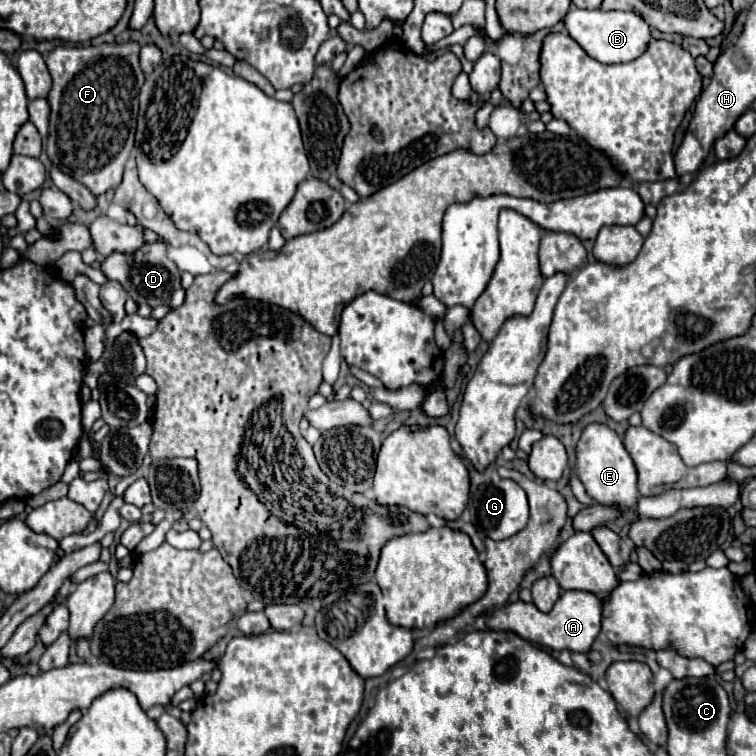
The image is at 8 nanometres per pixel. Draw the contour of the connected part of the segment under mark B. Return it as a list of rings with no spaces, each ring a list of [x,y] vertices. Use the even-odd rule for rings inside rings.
[[[571,9],[565,19],[567,33],[585,49],[587,55],[601,63],[627,63],[641,57],[651,41],[651,27],[633,11],[587,11]]]

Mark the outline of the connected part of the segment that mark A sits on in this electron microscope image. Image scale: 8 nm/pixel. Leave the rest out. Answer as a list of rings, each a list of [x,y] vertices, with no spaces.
[[[565,591],[565,595],[559,597],[551,613],[537,611],[533,603],[517,601],[493,611],[487,619],[487,627],[495,631],[513,631],[519,637],[549,647],[553,651],[567,649],[573,653],[585,653],[601,631],[601,599],[587,591]]]

